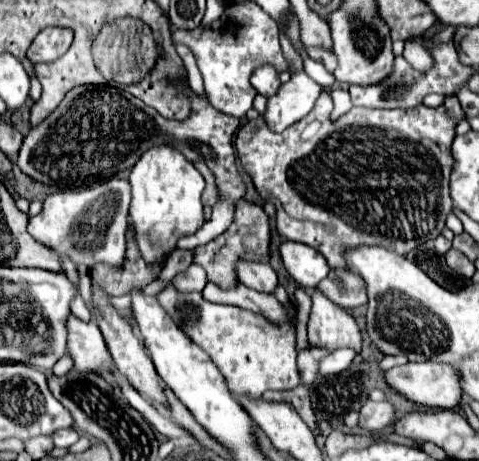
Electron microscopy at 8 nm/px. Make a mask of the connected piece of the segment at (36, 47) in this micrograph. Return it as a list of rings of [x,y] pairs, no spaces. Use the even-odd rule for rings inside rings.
[[[47,27],[31,43],[31,51],[27,51],[27,57],[33,63],[55,61],[71,47],[71,41],[73,41],[73,31],[71,29]]]

